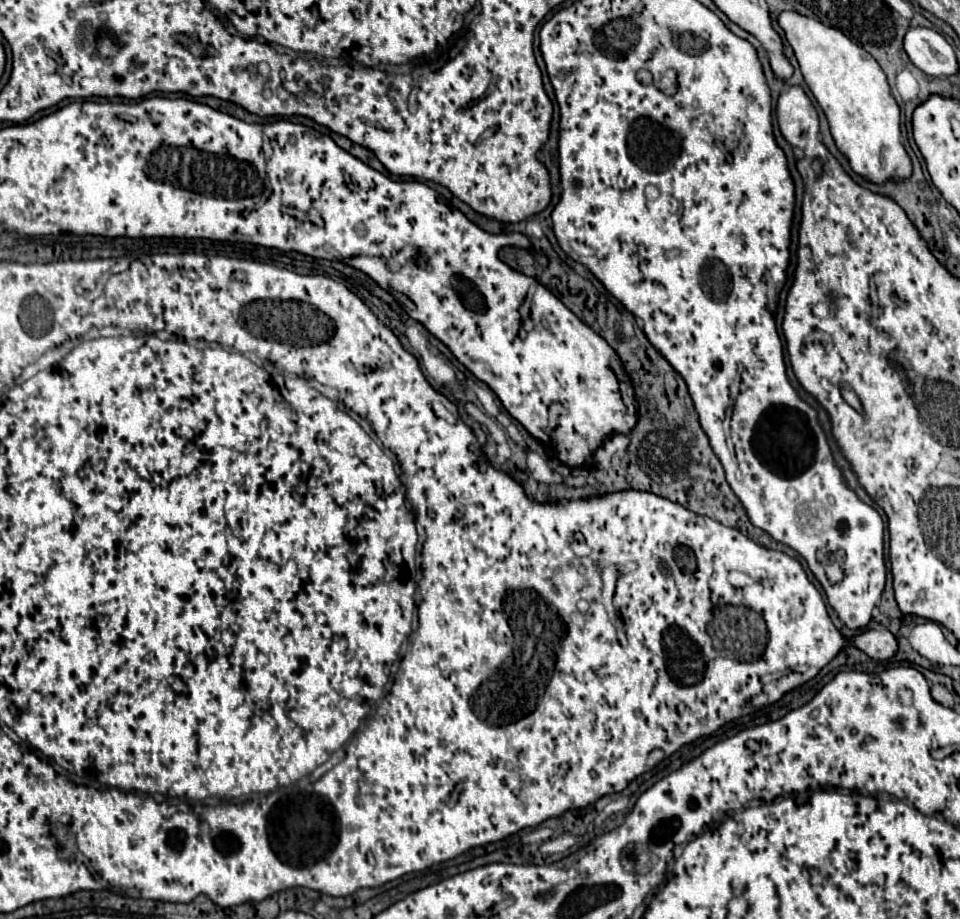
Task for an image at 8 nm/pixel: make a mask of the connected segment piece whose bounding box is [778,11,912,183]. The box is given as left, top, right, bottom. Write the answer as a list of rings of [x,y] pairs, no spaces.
[[[782,11],[778,15],[778,25],[784,29],[804,81],[828,119],[836,147],[848,157],[854,173],[874,183],[910,177],[912,163],[900,143],[900,107],[890,95],[886,75],[876,59],[838,29],[826,27],[796,11]]]

